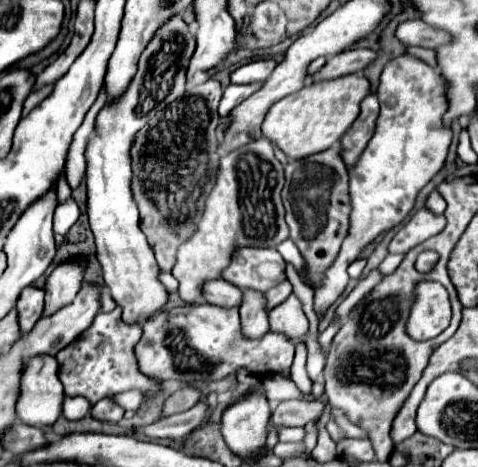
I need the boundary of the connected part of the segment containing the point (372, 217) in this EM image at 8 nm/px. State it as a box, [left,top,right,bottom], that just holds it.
[314,53,452,319]

